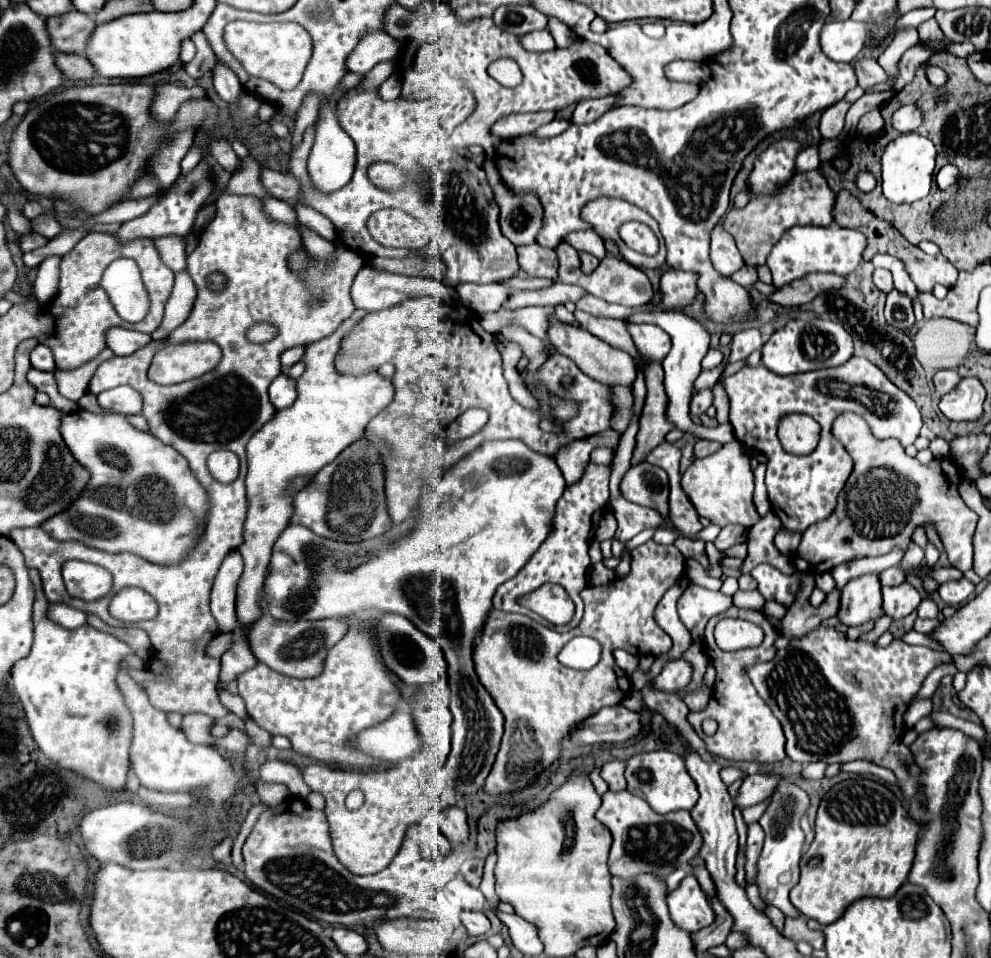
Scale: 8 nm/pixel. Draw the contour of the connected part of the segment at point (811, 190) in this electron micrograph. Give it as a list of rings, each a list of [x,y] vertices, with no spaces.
[[[819,169],[799,173],[779,193],[773,193],[771,197],[751,197],[751,201],[731,211],[723,219],[723,229],[733,235],[745,265],[763,265],[771,247],[779,241],[779,237],[795,227],[795,225],[829,225],[833,221],[831,209],[835,203],[835,193],[829,189],[825,177],[819,173]]]

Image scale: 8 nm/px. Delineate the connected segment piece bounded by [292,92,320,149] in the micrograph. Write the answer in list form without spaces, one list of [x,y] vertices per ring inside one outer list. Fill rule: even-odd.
[[[312,92],[305,98],[297,120],[294,123],[294,130],[292,133],[292,144],[294,149],[300,145],[305,129],[316,122],[319,111],[319,102],[319,95]]]

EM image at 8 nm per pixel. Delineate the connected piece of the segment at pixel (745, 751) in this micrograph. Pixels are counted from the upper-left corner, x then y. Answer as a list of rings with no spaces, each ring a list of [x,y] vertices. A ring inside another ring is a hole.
[[[711,617],[705,629],[705,653],[713,661],[717,669],[717,679],[713,685],[713,695],[709,699],[709,705],[703,713],[689,713],[689,723],[693,725],[695,733],[705,741],[707,749],[713,755],[733,759],[733,761],[757,761],[757,763],[773,763],[781,761],[785,757],[785,735],[781,729],[781,723],[773,717],[771,709],[765,705],[765,701],[757,695],[755,687],[751,685],[751,679],[747,677],[747,669],[755,663],[765,663],[771,661],[775,655],[773,641],[779,635],[765,617],[745,617],[751,623],[757,623],[765,631],[765,639],[759,647],[751,649],[739,649],[739,651],[721,651],[715,645],[713,639],[713,627],[719,621],[719,617]],[[703,719],[715,719],[717,721],[717,733],[715,735],[705,735],[701,729]]]

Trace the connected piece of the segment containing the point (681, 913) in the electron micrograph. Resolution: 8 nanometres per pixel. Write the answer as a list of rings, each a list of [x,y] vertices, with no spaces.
[[[687,875],[679,887],[667,895],[667,905],[673,923],[689,933],[695,933],[715,921],[715,913],[693,875]]]

